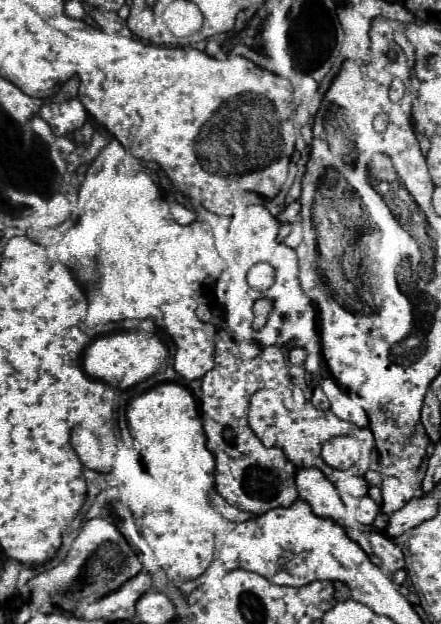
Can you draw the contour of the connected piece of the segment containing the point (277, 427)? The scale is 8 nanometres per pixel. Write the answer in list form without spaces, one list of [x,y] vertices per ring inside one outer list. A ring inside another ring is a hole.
[[[262,388],[258,390],[252,400],[250,400],[250,412],[248,412],[248,424],[250,424],[250,430],[266,444],[266,446],[276,446],[276,436],[280,434],[280,448],[286,452],[286,458],[296,466],[296,468],[304,468],[304,466],[316,466],[320,468],[328,480],[336,480],[332,476],[332,470],[324,464],[324,460],[320,458],[320,446],[324,442],[328,442],[330,438],[336,438],[336,436],[342,436],[342,434],[350,434],[350,436],[356,436],[358,438],[358,444],[360,444],[360,450],[362,450],[362,458],[358,460],[358,464],[354,466],[356,474],[366,474],[368,472],[368,464],[370,464],[370,452],[374,450],[374,434],[370,432],[370,428],[356,428],[354,424],[346,422],[346,420],[338,420],[338,416],[334,416],[334,412],[330,410],[318,410],[314,404],[306,402],[304,410],[302,412],[290,412],[282,398],[274,392],[274,390],[268,390],[268,388]]]

